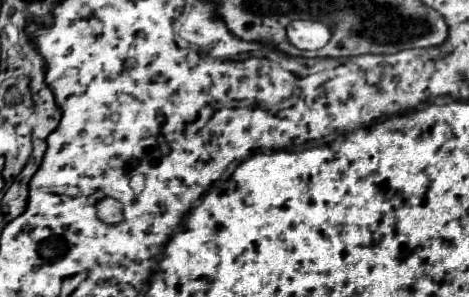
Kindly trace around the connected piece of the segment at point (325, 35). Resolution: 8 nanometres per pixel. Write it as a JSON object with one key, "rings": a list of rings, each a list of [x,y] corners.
{"rings":[[[293,21],[287,35],[299,49],[321,49],[331,39],[331,27],[321,21]]]}

